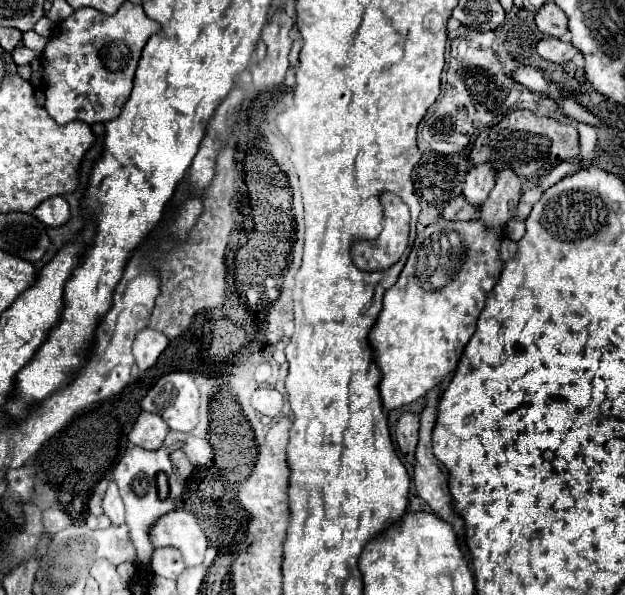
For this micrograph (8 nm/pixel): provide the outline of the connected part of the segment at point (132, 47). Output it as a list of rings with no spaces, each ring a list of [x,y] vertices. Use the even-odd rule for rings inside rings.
[[[124,2],[112,16],[94,8],[74,10],[70,18],[56,24],[54,34],[42,52],[46,112],[58,124],[68,124],[72,120],[94,124],[118,118],[132,92],[142,48],[158,30],[158,22],[150,20],[140,4],[132,2]]]

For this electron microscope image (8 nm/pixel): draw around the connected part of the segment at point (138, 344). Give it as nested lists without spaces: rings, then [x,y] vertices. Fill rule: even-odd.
[[[144,328],[136,338],[134,338],[134,358],[138,368],[144,372],[148,370],[158,356],[166,350],[168,346],[168,338],[156,330]]]

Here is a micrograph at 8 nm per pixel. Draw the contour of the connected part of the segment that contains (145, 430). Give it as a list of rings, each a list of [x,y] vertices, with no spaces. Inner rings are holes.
[[[140,412],[140,416],[134,422],[134,428],[128,434],[128,440],[136,446],[148,448],[148,450],[158,450],[168,434],[168,426],[162,418],[150,412]]]

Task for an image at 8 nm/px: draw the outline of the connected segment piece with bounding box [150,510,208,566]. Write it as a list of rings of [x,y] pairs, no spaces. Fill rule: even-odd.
[[[172,510],[164,514],[150,532],[150,538],[156,546],[172,546],[184,552],[184,556],[192,556],[192,566],[200,566],[208,548],[208,538],[200,526],[196,526],[196,518],[186,510]]]

